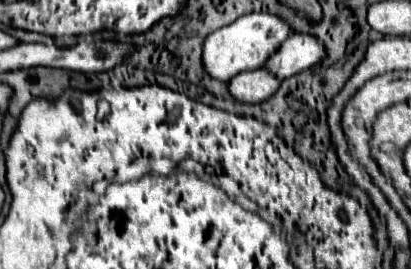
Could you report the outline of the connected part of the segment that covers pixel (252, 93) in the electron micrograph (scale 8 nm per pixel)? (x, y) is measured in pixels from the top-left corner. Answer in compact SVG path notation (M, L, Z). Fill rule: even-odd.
M267 68L245 70L233 76L233 80L229 80L231 94L241 102L251 102L251 104L271 98L279 90L279 86L281 78L273 76L273 72L269 72Z

